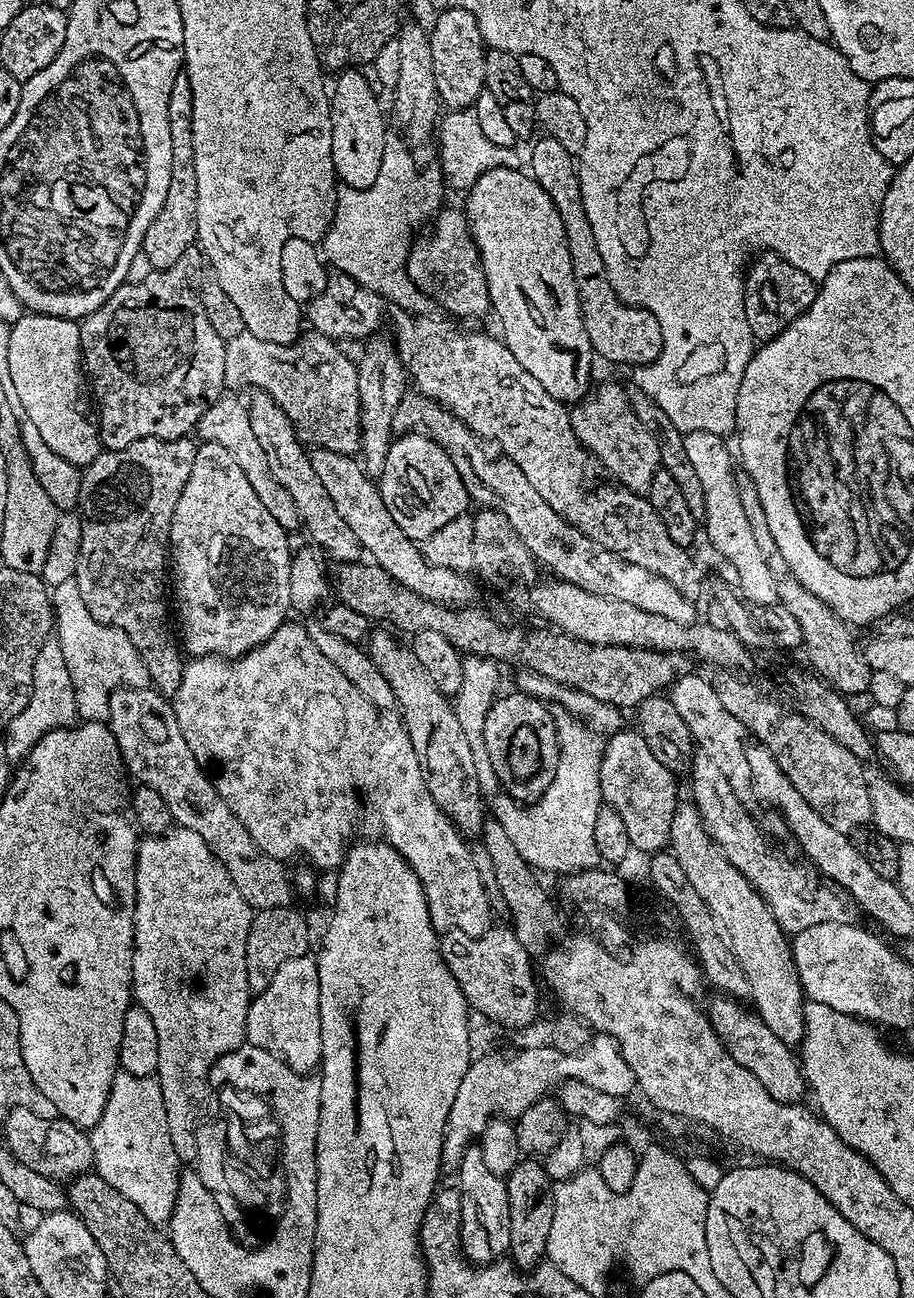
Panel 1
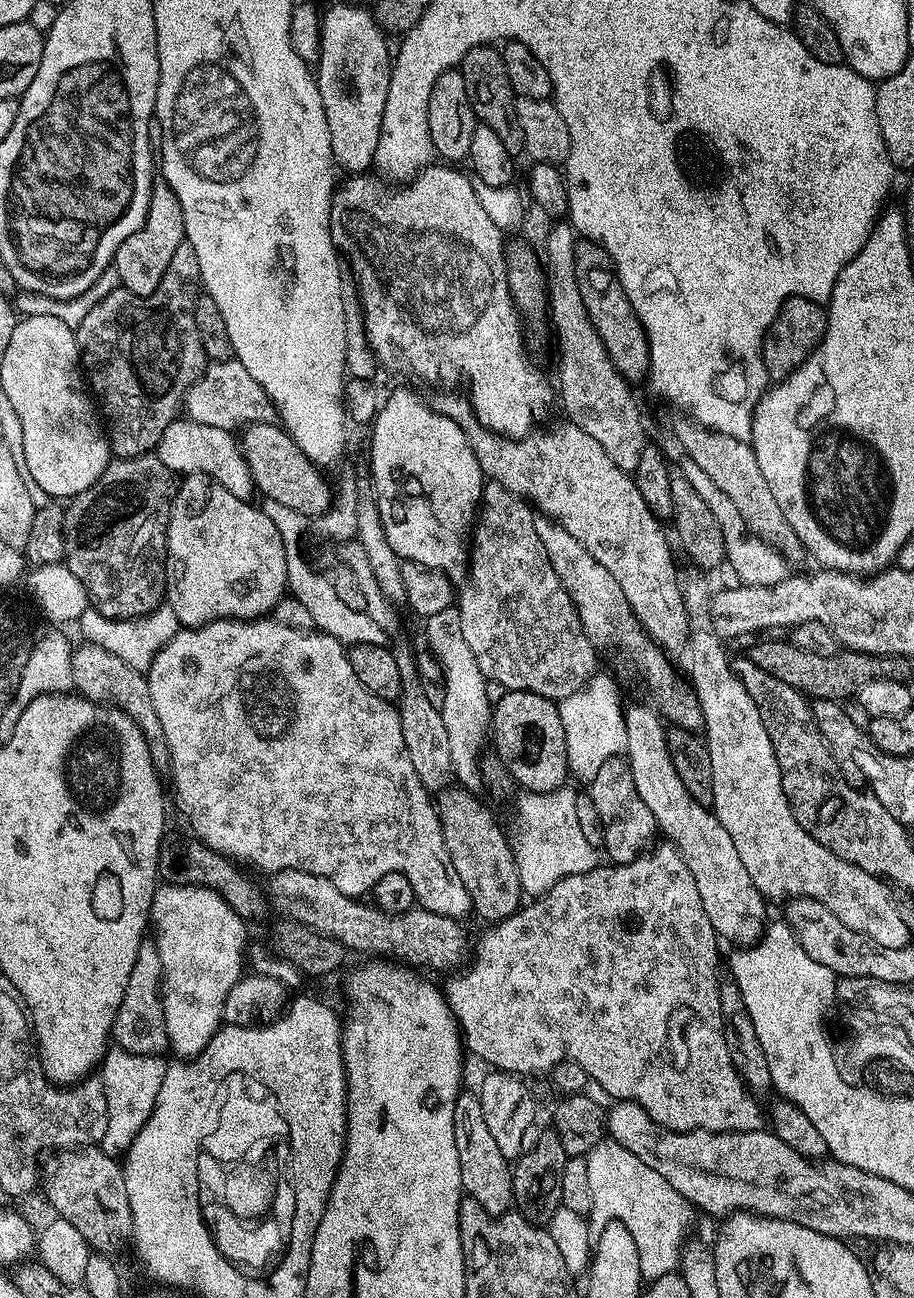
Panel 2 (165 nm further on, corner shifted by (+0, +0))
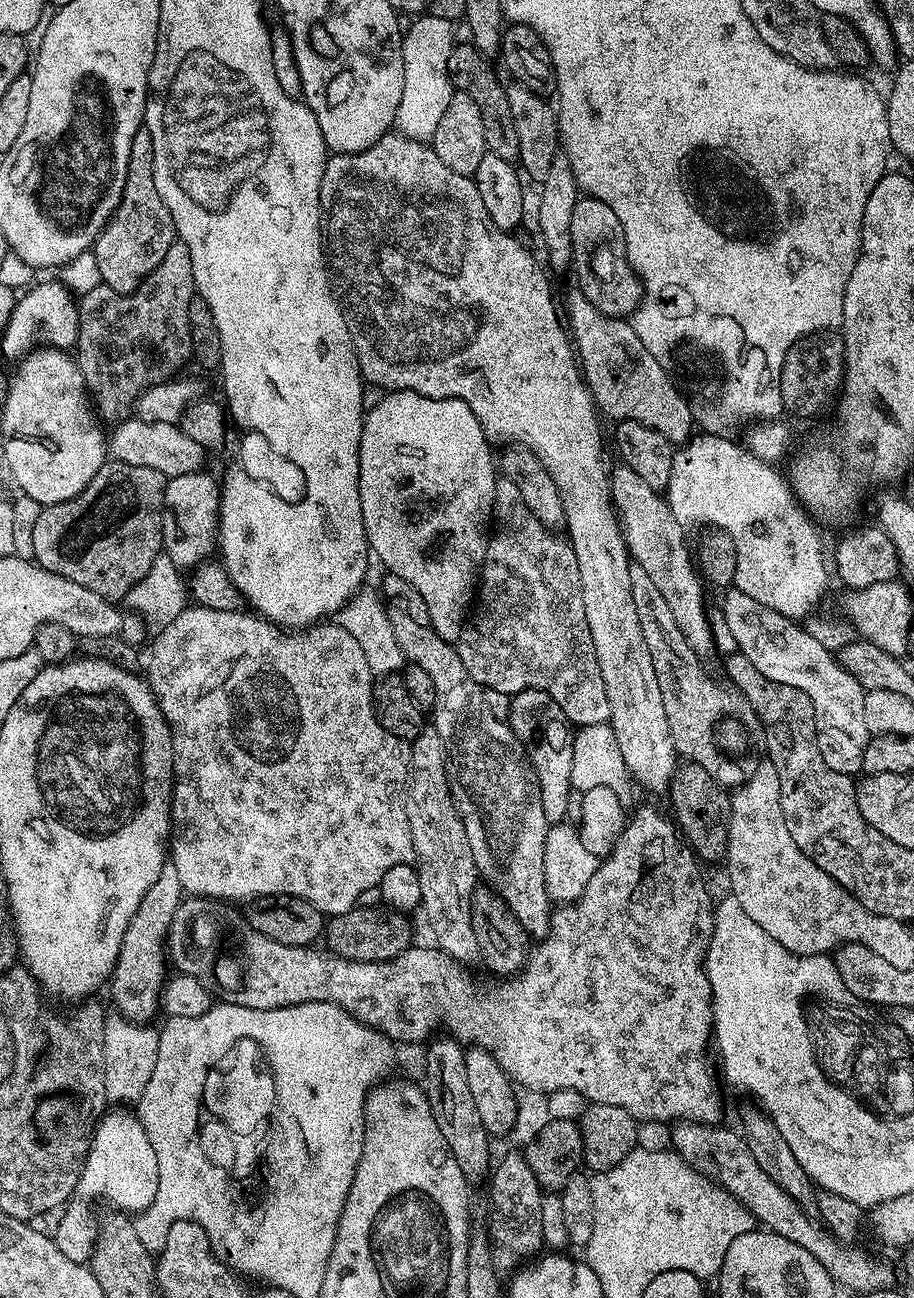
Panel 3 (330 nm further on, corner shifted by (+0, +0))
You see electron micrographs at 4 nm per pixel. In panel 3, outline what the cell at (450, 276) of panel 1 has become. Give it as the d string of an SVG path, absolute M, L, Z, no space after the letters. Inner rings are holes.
M389 130L374 146L361 152L342 152L329 155L320 187L320 222L324 233L324 251L330 279L340 309L344 311L346 326L350 330L352 345L356 351L356 367L369 385L381 384L388 392L417 392L426 398L435 400L461 400L474 410L474 418L482 426L489 441L508 440L512 444L522 444L530 449L546 466L558 494L562 494L564 528L568 541L572 543L574 558L578 558L578 582L582 582L582 606L586 609L586 622L590 626L590 638L602 670L602 682L606 686L606 698L610 706L610 725L618 750L626 762L633 781L637 780L648 792L667 793L672 772L678 763L678 753L674 738L670 734L670 722L666 722L666 710L662 706L662 694L658 690L658 678L654 672L654 662L650 662L650 650L642 638L642 626L638 626L638 614L634 614L634 594L630 586L630 566L633 561L628 555L624 534L620 529L616 508L612 505L610 472L604 469L604 436L600 433L600 420L596 403L588 393L580 371L574 345L562 323L562 316L556 313L556 304L552 301L552 288L544 277L545 269L519 244L515 235L492 227L486 214L486 202L478 194L478 186L471 176L454 174L438 154L423 140L412 140L401 136L395 130Z

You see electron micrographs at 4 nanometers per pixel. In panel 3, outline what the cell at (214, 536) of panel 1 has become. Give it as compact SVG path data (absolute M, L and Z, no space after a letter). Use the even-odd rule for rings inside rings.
M207 471L178 474L168 480L164 491L164 547L163 555L174 562L174 566L181 570L192 570L213 555L216 543L216 528L220 524L220 486L217 477L207 476Z

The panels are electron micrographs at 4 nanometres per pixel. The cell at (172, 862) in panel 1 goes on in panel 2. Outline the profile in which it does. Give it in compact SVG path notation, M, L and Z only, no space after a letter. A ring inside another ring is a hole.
M171 882L161 883L157 887L152 899L150 920L154 925L154 932L156 928L154 943L158 956L162 958L162 995L168 1043L171 1051L177 1052L177 1057L191 1058L208 1045L210 1038L222 1026L226 994L230 994L246 968L246 949L250 944L249 925L212 888Z

